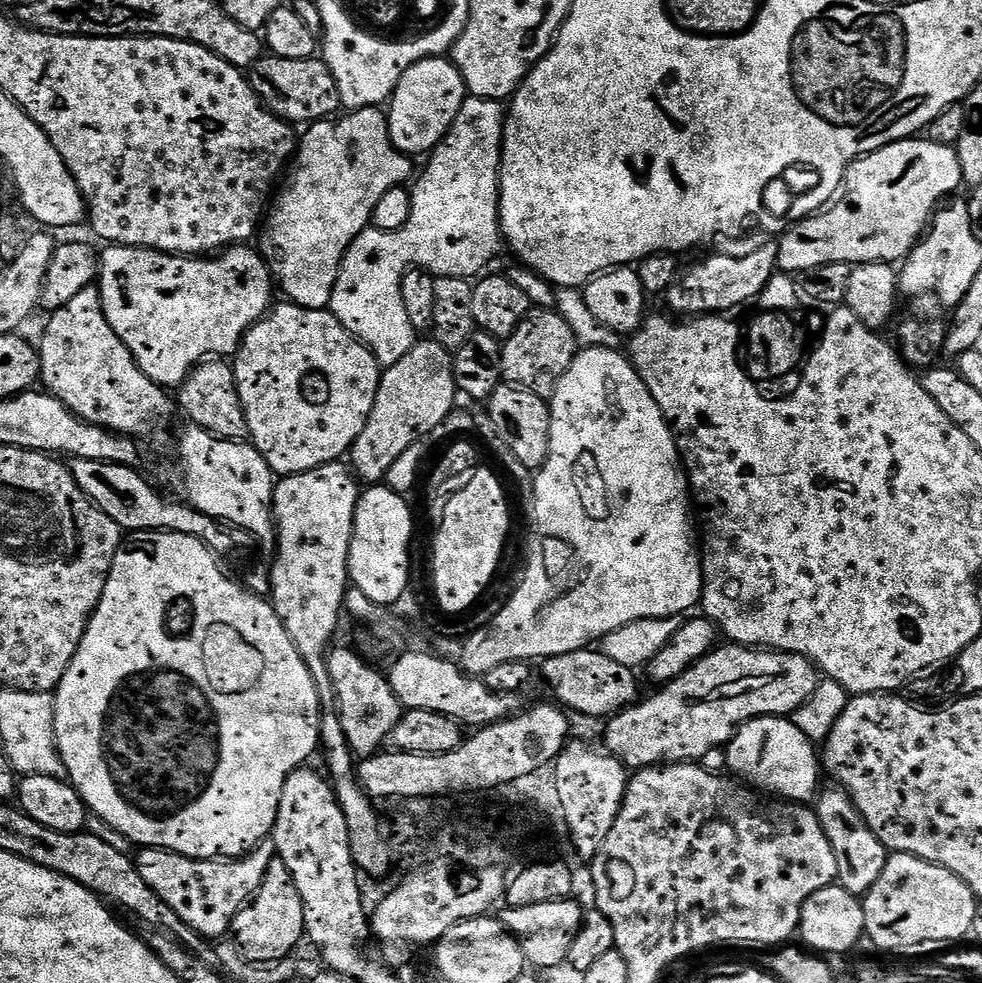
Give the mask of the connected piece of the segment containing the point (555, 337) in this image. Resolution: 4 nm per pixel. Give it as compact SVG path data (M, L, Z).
M538 308L529 312L527 318L518 326L518 330L514 330L514 334L510 334L510 338L503 341L502 347L504 349L502 354L503 383L514 388L525 388L528 392L545 398L551 397L562 374L570 370L570 362L574 362L578 351L574 330L566 326L566 318L562 318L558 311L550 308Z

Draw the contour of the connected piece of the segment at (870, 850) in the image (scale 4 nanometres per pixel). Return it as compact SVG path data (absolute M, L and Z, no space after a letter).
M832 791L836 792L819 793L814 811L826 834L826 842L830 842L830 850L834 850L834 862L838 865L836 884L846 889L850 895L862 898L874 886L874 882L878 882L882 870L886 870L890 853L886 846L882 846L882 842L878 842L874 830L866 826L866 820L843 791Z

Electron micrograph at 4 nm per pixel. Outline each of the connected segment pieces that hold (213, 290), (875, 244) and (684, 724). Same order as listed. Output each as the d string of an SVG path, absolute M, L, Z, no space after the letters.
M108 246L98 256L98 287L102 306L114 334L122 338L122 342L130 350L130 354L138 362L138 366L150 379L159 384L165 390L179 389L192 374L197 364L204 363L209 358L232 358L235 357L236 349L240 347L244 335L254 327L259 320L264 319L273 307L272 288L274 292L274 277L268 268L268 263L259 251L252 246L233 246L219 254L209 255L207 258L194 256L171 256L168 252L151 252L148 248L122 248L119 246Z
M909 138L882 146L869 156L861 156L848 167L848 171L844 173L842 191L831 207L791 225L787 229L788 233L782 238L779 237L777 269L784 274L799 274L834 262L853 266L895 265L903 261L916 247L929 227L934 213L941 207L942 202L949 199L947 196L956 187L961 187L961 184L962 170L958 166L958 154L953 146L938 146L927 138Z
M723 646L717 647L715 650L703 656L702 659L696 661L691 668L686 669L682 675L676 680L671 680L668 684L663 685L649 700L641 699L626 708L622 712L616 713L607 721L608 729L604 732L604 744L609 756L615 756L625 768L629 770L639 770L642 768L650 768L653 766L663 765L665 762L700 762L703 761L705 754L715 748L724 748L728 741L732 739L737 728L741 724L745 724L748 720L757 720L759 716L782 716L791 717L792 713L798 710L798 706L802 706L802 702L806 702L806 698L810 698L810 694L814 694L818 683L818 669L812 661L804 656L799 656L793 652L777 652L775 650L757 650L747 646Z

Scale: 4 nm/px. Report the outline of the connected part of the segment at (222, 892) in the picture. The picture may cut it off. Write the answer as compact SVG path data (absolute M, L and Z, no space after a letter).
M271 838L235 860L195 860L164 848L140 848L137 853L134 856L136 869L146 886L150 886L150 890L154 890L154 894L158 894L158 898L162 898L190 930L209 942L231 933L234 918L238 918L242 909L252 902L266 878L270 862L277 859Z

